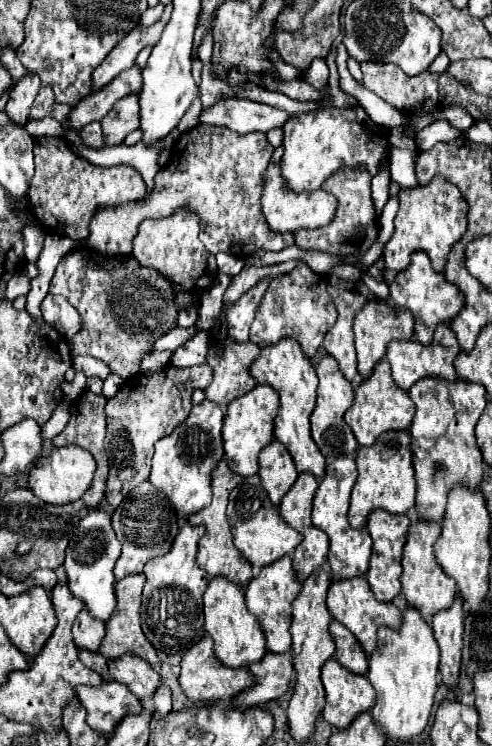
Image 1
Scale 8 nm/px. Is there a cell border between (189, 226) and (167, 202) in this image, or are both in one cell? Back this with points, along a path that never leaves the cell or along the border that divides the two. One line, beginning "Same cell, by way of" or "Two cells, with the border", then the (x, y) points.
Two cells, with the border (138, 229), (140, 223), (147, 218), (168, 218), (178, 209), (190, 210), (200, 218), (199, 239), (203, 242), (205, 248), (215, 255)

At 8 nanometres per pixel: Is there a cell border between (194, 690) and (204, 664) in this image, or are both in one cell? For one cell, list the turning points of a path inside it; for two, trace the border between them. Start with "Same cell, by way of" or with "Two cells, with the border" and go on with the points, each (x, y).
Same cell, by way of (204, 678)

